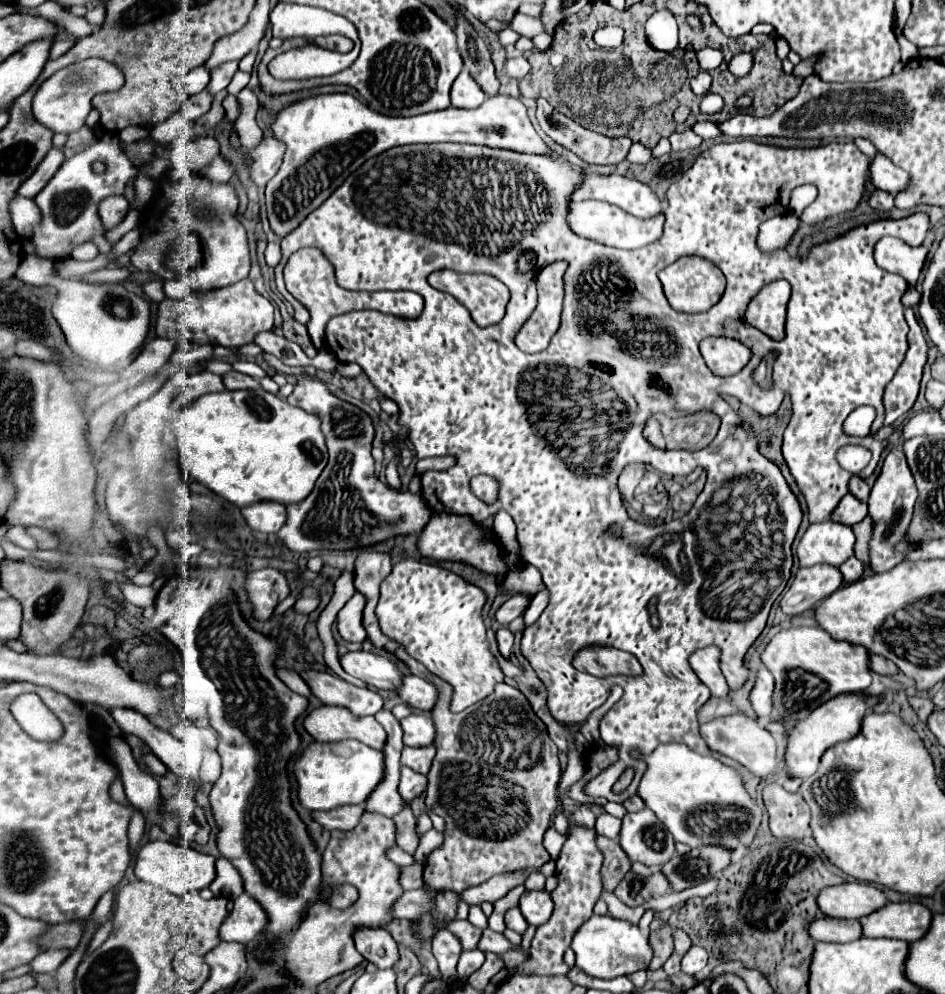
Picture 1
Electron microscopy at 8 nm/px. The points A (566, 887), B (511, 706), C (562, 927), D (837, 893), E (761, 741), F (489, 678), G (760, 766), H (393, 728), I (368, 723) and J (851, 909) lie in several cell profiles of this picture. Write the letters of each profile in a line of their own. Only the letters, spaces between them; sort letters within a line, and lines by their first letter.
A C
B
D J
E G
F
H
I

